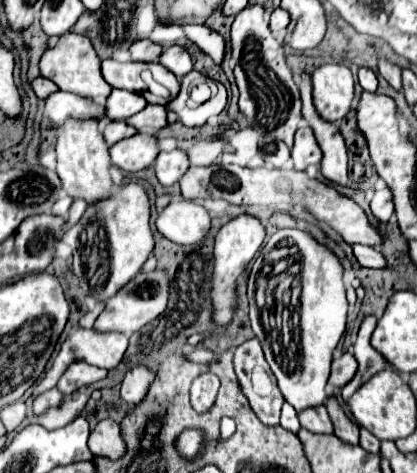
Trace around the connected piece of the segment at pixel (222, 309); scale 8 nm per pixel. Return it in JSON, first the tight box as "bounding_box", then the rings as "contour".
{"bounding_box":[213,214,265,328],"contour":[[[239,214],[237,218],[229,220],[225,226],[221,226],[219,234],[215,236],[215,264],[213,264],[213,326],[223,328],[231,322],[233,310],[235,310],[235,284],[237,278],[243,274],[251,258],[257,254],[265,240],[265,228],[259,218],[251,214]]]}

